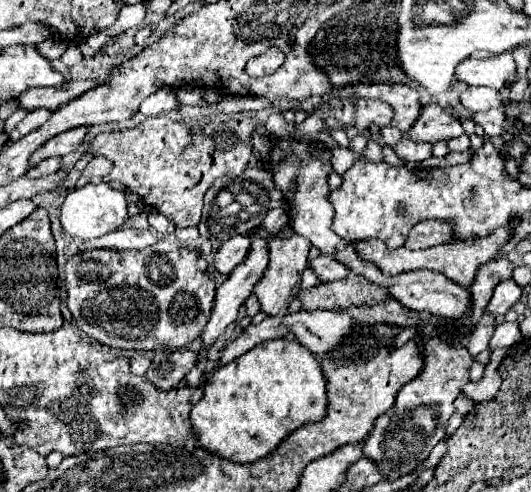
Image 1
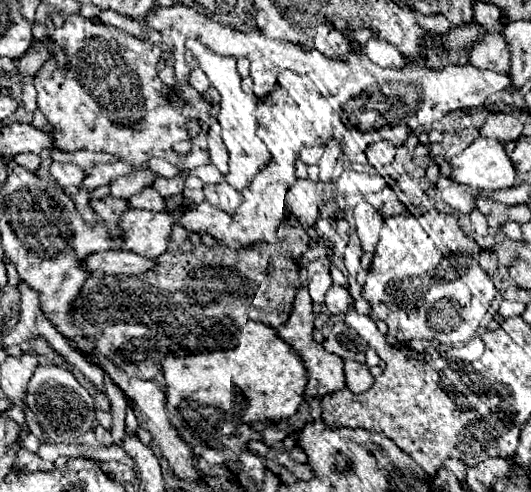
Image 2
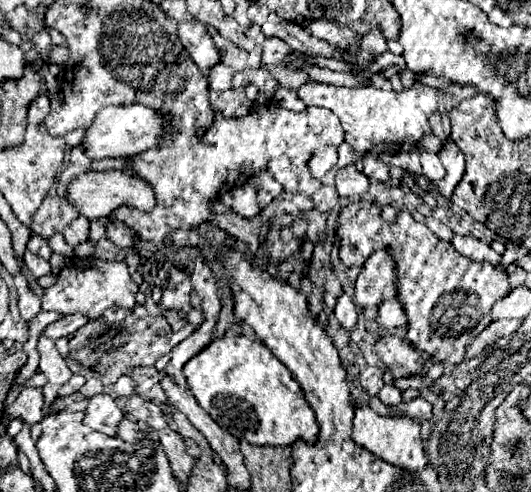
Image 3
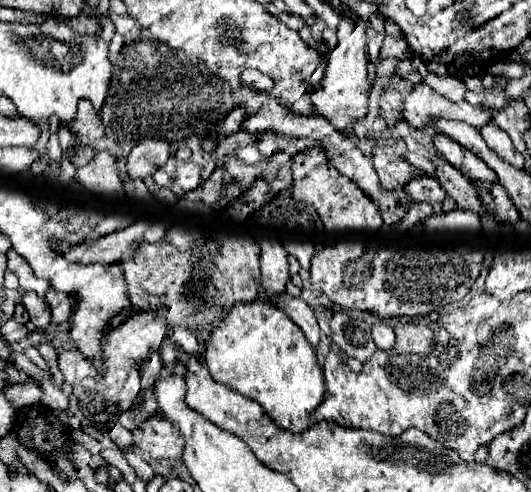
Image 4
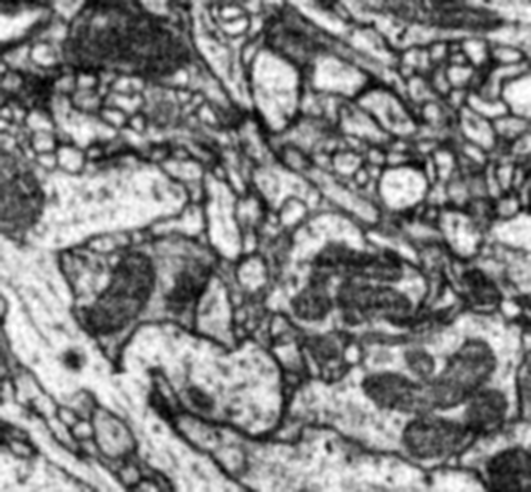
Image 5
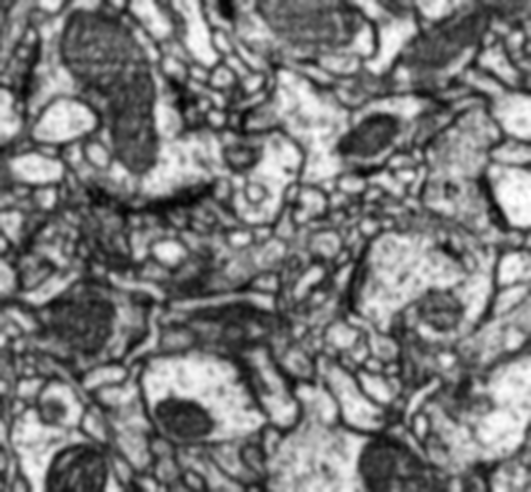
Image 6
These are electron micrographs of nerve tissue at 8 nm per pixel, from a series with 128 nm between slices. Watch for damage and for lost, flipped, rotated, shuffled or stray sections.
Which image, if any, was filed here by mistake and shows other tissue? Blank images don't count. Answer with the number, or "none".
none

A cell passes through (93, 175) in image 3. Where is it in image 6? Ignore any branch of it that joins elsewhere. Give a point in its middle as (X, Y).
(34, 169)

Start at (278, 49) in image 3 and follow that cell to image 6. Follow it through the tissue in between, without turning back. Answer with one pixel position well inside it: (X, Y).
(223, 78)

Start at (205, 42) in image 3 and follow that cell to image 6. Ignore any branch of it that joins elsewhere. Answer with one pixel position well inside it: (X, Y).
(158, 22)

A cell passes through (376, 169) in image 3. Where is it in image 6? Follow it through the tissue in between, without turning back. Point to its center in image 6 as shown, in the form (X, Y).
(353, 184)

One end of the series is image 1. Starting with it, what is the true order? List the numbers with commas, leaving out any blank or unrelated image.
1, 4, 5, 2, 6, 3

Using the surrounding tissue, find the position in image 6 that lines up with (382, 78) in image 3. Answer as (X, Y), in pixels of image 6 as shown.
(346, 94)

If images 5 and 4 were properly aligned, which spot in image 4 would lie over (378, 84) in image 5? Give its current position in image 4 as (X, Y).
(437, 108)

